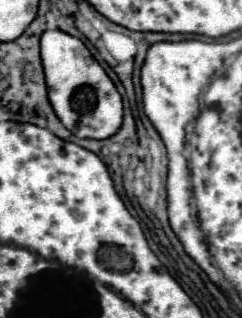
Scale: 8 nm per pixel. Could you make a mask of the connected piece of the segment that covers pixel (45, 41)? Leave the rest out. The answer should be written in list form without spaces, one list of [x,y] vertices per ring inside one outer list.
[[[60,29],[44,31],[40,39],[48,99],[62,125],[80,139],[108,139],[122,127],[122,97],[88,47]]]

